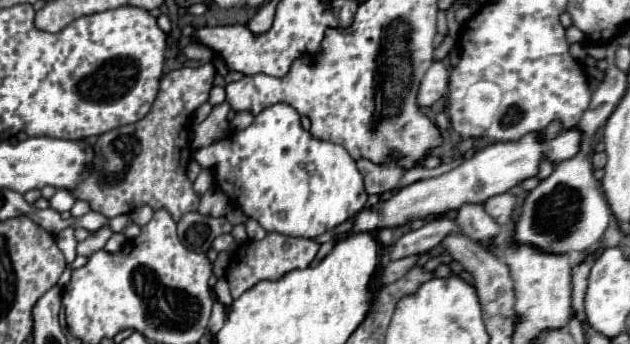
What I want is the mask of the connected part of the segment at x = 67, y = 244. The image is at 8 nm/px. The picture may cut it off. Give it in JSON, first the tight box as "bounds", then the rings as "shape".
{"bounds":[56,226,78,264],"shape":[[[72,226],[64,228],[64,230],[56,236],[56,240],[58,240],[60,250],[62,250],[62,252],[64,252],[64,256],[66,256],[66,262],[70,264],[70,262],[76,258],[76,244],[78,244],[74,234],[74,228],[72,228]]]}

